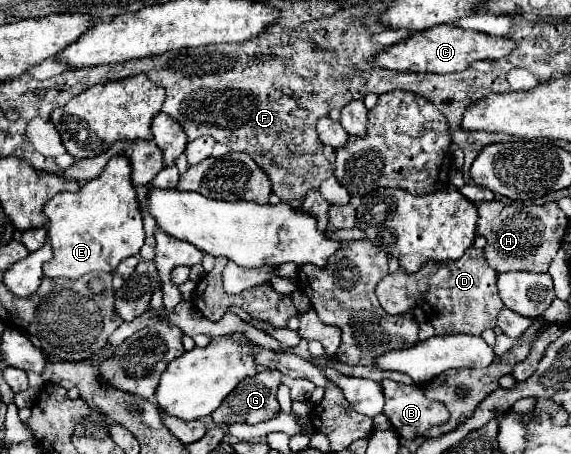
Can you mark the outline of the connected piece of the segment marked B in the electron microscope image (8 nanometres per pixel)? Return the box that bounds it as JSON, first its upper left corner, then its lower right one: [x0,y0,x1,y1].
[381,379,449,437]

